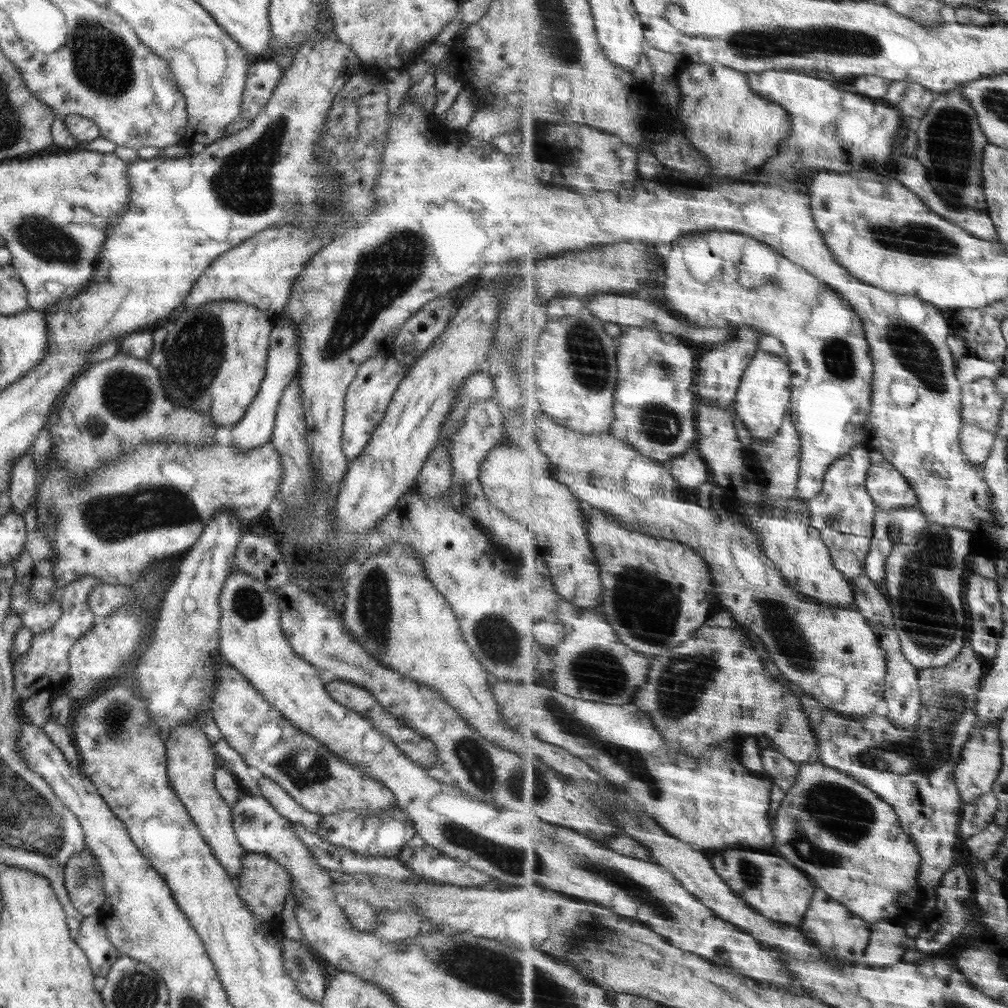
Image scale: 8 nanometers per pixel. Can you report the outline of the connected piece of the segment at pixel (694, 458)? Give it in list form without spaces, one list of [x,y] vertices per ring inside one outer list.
[[[690,450],[690,452],[686,454],[686,458],[684,458],[683,455],[676,461],[672,462],[672,464],[673,476],[678,480],[679,483],[682,484],[682,488],[686,489],[687,491],[699,489],[700,486],[702,486],[702,484],[706,484],[706,482],[713,482],[712,470],[709,468],[700,452]]]

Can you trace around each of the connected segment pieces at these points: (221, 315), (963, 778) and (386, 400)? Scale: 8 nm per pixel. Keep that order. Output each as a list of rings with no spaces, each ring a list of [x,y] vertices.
[[[212,301],[182,310],[172,330],[168,332],[168,338],[164,340],[164,361],[158,366],[166,397],[176,405],[188,406],[196,411],[208,411],[210,419],[219,429],[236,424],[258,394],[266,374],[273,323],[273,317],[244,301]]]
[[[988,723],[984,727],[977,727],[974,730],[970,742],[964,750],[963,760],[956,770],[956,781],[960,785],[960,793],[962,793],[962,801],[964,805],[972,803],[974,799],[982,797],[982,795],[993,792],[994,785],[998,780],[999,774],[1003,768],[1004,741],[1000,736],[1000,725],[996,723]]]
[[[386,354],[379,355],[364,360],[358,367],[354,380],[348,386],[344,398],[344,422],[343,436],[341,441],[342,450],[346,459],[350,462],[355,460],[362,450],[368,445],[373,431],[377,428],[378,423],[382,420],[384,413],[388,410],[391,398],[396,392],[397,386],[405,377],[405,370],[402,364],[394,357],[390,358],[390,376],[386,372]]]

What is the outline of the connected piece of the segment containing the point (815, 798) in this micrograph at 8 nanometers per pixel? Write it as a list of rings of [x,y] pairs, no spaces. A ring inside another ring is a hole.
[[[824,762],[802,764],[796,786],[792,786],[786,793],[775,817],[777,842],[774,848],[778,848],[780,855],[805,871],[817,888],[826,890],[868,922],[882,922],[898,916],[902,908],[908,906],[908,902],[912,900],[914,890],[922,888],[922,885],[918,885],[922,853],[912,834],[902,827],[896,807],[886,802],[886,799],[868,785],[841,769],[828,766]]]

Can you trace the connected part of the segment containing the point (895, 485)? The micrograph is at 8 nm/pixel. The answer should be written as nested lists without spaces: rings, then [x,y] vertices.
[[[888,461],[872,466],[867,486],[880,510],[920,506],[918,492],[910,485],[908,477],[892,468]]]

